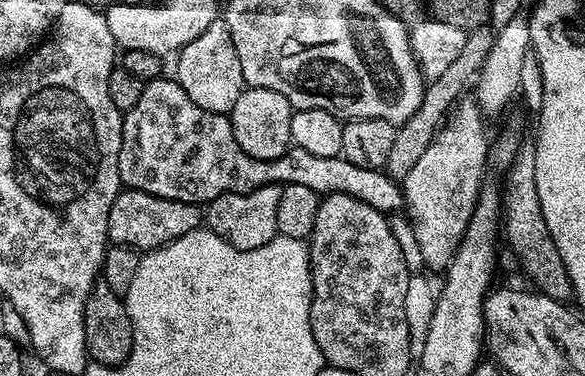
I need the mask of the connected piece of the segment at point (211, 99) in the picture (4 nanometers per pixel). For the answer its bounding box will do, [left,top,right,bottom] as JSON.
[175,20,247,115]

